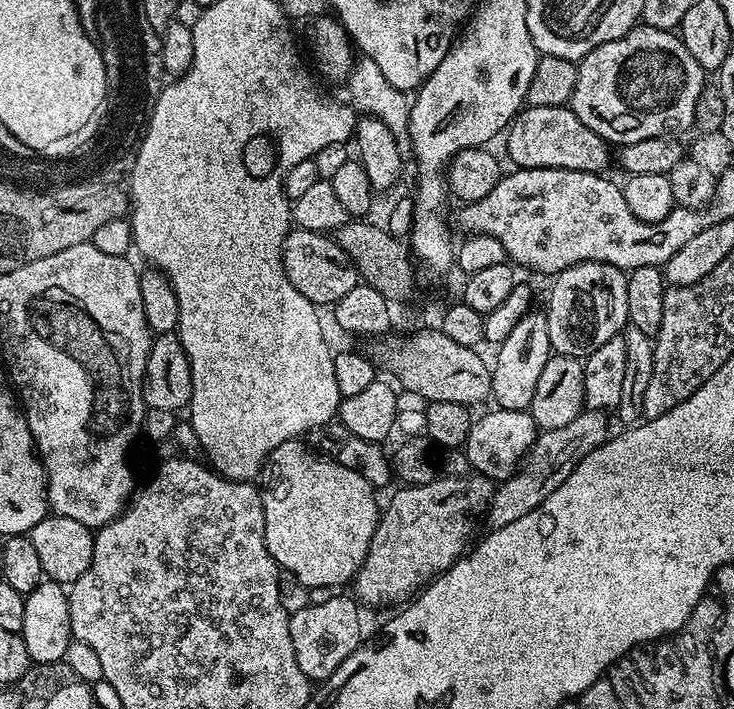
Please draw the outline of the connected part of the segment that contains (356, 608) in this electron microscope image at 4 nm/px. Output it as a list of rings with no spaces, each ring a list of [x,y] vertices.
[[[340,594],[325,595],[328,596],[325,600],[320,600],[317,604],[308,604],[305,608],[298,609],[297,612],[293,611],[288,618],[290,642],[294,642],[294,658],[298,658],[298,667],[302,669],[302,674],[306,674],[313,682],[328,680],[330,674],[334,674],[334,670],[338,670],[338,666],[342,666],[342,662],[346,662],[346,658],[350,658],[350,654],[354,654],[354,650],[358,650],[362,643],[361,605],[351,595],[348,595],[349,597],[336,595]]]

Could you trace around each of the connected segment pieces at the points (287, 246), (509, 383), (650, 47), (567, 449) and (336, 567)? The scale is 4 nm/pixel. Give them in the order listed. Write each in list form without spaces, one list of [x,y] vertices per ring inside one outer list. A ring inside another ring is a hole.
[[[293,227],[284,243],[284,269],[286,278],[290,278],[294,290],[302,294],[311,304],[331,306],[343,298],[349,290],[354,290],[358,283],[358,273],[354,262],[338,246],[331,235],[322,232],[311,232],[305,228]]]
[[[525,311],[519,322],[510,330],[510,334],[506,334],[506,342],[502,342],[495,349],[496,364],[491,365],[492,369],[492,395],[495,407],[505,408],[506,410],[518,410],[523,412],[531,409],[532,399],[534,398],[534,390],[538,387],[538,378],[542,374],[542,366],[546,366],[548,359],[554,355],[552,351],[552,343],[548,337],[548,318],[543,311],[532,312]]]
[[[637,26],[614,42],[602,42],[590,54],[578,61],[578,82],[574,82],[574,94],[570,101],[573,114],[590,126],[612,146],[623,146],[630,142],[642,142],[646,138],[659,136],[675,137],[676,132],[691,129],[695,122],[695,107],[706,85],[706,73],[698,62],[694,62],[690,50],[681,42],[675,31],[663,32],[657,28]]]
[[[588,408],[567,426],[558,426],[558,430],[541,431],[516,473],[510,479],[499,481],[495,485],[492,502],[486,513],[489,525],[492,528],[510,526],[510,522],[515,522],[530,514],[530,510],[542,506],[542,502],[546,502],[546,498],[550,498],[550,494],[554,494],[554,490],[558,490],[558,486],[562,486],[562,482],[566,482],[566,478],[574,474],[574,466],[578,466],[578,462],[582,462],[586,454],[598,450],[598,446],[608,441],[608,416],[607,411]]]
[[[297,438],[282,442],[282,446],[278,446],[268,455],[258,477],[258,487],[264,497],[264,537],[266,538],[266,546],[273,558],[276,559],[277,564],[287,575],[289,572],[298,583],[305,584],[308,588],[328,588],[324,590],[339,589],[336,588],[339,584],[344,584],[347,580],[349,583],[355,577],[356,571],[362,566],[362,562],[370,550],[370,542],[374,538],[374,530],[380,520],[382,511],[381,505],[376,505],[377,489],[373,488],[370,482],[366,482],[366,478],[362,478],[362,474],[358,474],[354,470],[342,466],[336,460],[313,450],[303,439]]]

